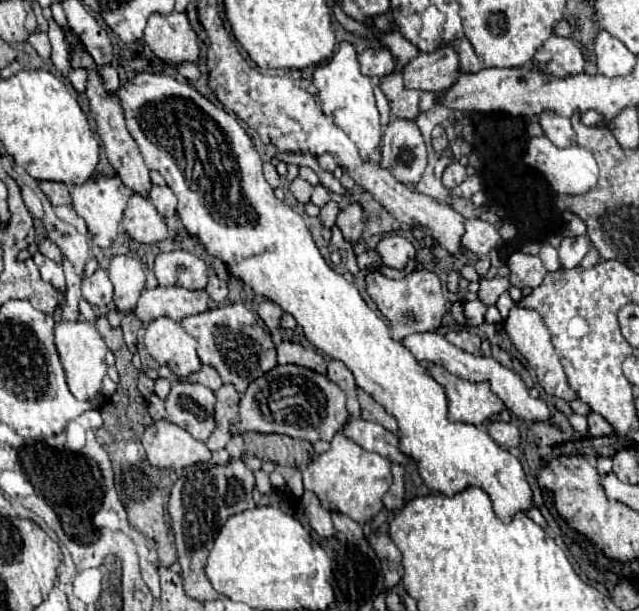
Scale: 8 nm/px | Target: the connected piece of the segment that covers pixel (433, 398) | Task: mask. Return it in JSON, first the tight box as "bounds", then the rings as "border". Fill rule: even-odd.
{"bounds":[116,73,532,523],"border":[[[138,73],[134,79],[120,85],[116,95],[122,103],[126,127],[134,137],[148,169],[158,171],[178,197],[178,217],[186,233],[198,239],[198,243],[212,257],[222,261],[230,275],[238,277],[254,293],[272,299],[286,313],[290,313],[298,325],[302,325],[306,339],[316,349],[332,359],[342,361],[354,373],[356,385],[370,393],[390,415],[396,417],[400,425],[400,451],[416,461],[426,487],[448,497],[462,493],[466,487],[480,487],[488,493],[494,513],[504,523],[508,523],[516,511],[526,511],[532,507],[532,491],[520,461],[506,449],[500,449],[486,431],[480,433],[476,425],[448,421],[448,399],[444,389],[428,375],[428,371],[402,343],[390,337],[386,323],[366,305],[358,289],[326,265],[302,215],[280,201],[274,195],[274,189],[266,183],[262,173],[262,157],[236,117],[212,105],[188,83],[178,83],[164,73]]]}

